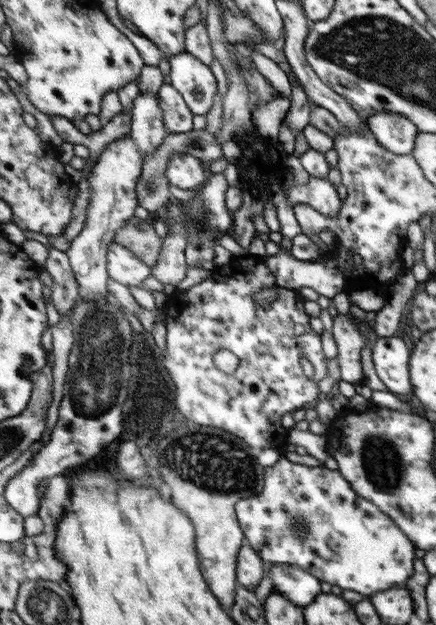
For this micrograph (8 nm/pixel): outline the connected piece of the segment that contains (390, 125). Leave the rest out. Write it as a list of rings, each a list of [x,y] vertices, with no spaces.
[[[376,113],[368,116],[367,129],[386,151],[408,155],[414,150],[418,131],[414,124],[396,113]]]

